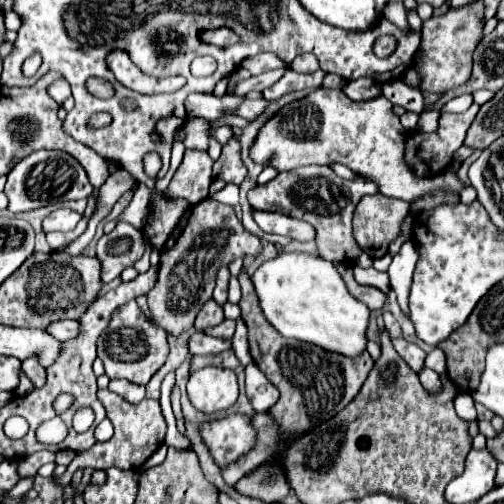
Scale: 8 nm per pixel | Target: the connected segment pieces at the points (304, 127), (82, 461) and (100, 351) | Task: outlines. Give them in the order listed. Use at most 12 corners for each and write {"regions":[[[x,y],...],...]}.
{"regions":[[[319,87],[283,107],[251,147],[279,171],[347,165],[415,201],[467,187],[415,179],[385,95]],[[99,389],[115,433],[75,455],[57,485],[77,469],[135,469],[163,445],[157,399],[129,405]],[[135,301],[97,341],[109,379],[145,385],[167,361],[167,333]]]}

